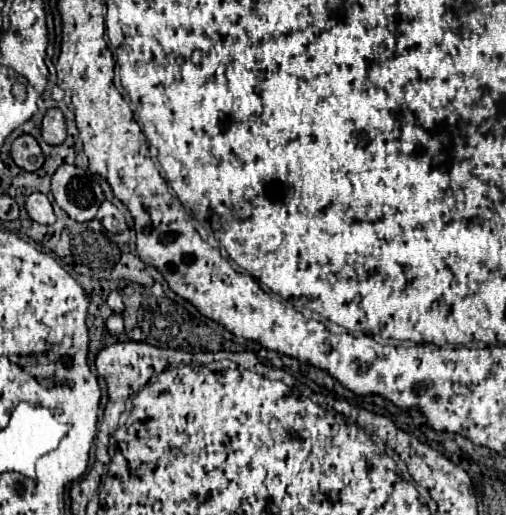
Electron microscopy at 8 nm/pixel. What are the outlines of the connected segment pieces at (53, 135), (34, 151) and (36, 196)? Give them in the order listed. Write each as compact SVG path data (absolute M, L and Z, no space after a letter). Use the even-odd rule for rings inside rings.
M52 108L46 112L42 120L42 138L46 144L62 144L66 140L66 120L64 114L58 108Z
M30 134L18 136L12 142L12 152L10 154L12 154L12 160L16 162L16 166L20 166L22 170L28 170L28 172L34 172L44 164L42 150Z
M34 192L28 196L26 212L38 224L54 224L56 222L56 216L52 212L52 204L46 198L46 194L42 194L42 192Z

